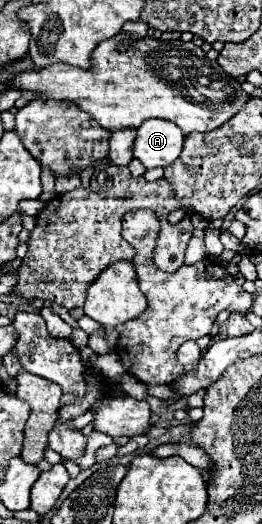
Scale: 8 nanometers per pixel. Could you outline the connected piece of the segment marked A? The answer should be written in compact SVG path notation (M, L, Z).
M145 120L141 128L137 128L137 138L133 146L135 158L141 160L141 164L151 170L151 168L165 168L173 160L179 158L183 150L185 134L177 124L169 120Z

